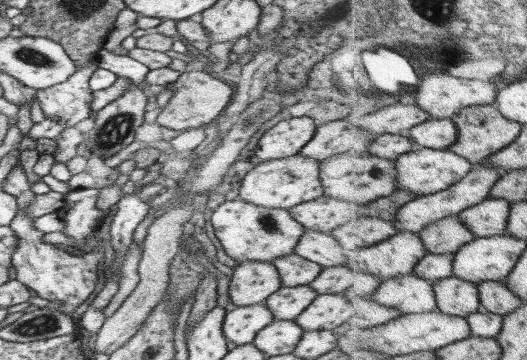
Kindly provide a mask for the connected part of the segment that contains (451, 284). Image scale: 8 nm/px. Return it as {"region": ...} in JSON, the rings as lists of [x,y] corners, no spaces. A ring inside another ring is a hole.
{"region":[[[455,275],[434,282],[439,310],[449,315],[468,317],[481,310],[480,290],[473,281]]]}

